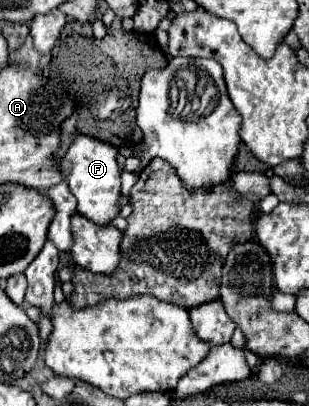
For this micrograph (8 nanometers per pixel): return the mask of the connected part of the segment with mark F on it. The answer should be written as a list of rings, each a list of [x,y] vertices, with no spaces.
[[[76,133],[72,145],[66,151],[66,157],[58,159],[60,171],[70,185],[72,195],[78,201],[78,213],[88,217],[98,225],[110,223],[118,215],[120,199],[120,167],[118,167],[118,149],[106,141],[100,141],[90,135]]]

